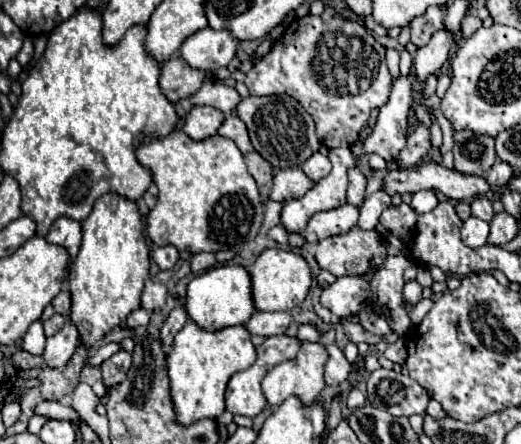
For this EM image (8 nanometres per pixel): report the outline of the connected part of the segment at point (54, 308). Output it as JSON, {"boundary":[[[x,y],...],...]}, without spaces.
{"boundary":[[[61,290],[59,296],[53,300],[43,311],[41,321],[44,322],[53,316],[53,314],[69,314],[71,312],[71,294],[69,290]]]}

